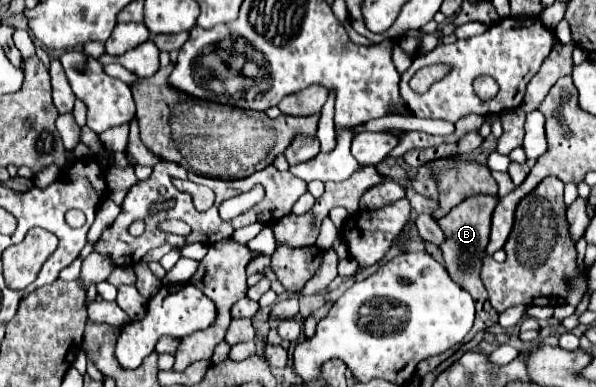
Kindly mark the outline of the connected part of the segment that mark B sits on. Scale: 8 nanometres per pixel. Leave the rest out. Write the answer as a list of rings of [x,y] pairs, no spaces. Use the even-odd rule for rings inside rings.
[[[488,195],[470,197],[438,221],[440,229],[446,235],[446,241],[440,245],[440,251],[442,251],[444,263],[446,263],[446,271],[448,271],[450,279],[456,281],[462,289],[466,289],[476,303],[476,321],[474,321],[474,327],[464,341],[470,341],[478,331],[484,331],[484,329],[498,323],[498,311],[490,305],[486,287],[480,279],[482,259],[486,255],[486,245],[488,245],[488,235],[490,235],[490,219],[492,219],[492,211],[494,211],[496,201],[498,201],[496,197],[488,197]],[[462,207],[464,207],[464,211],[462,211]]]

